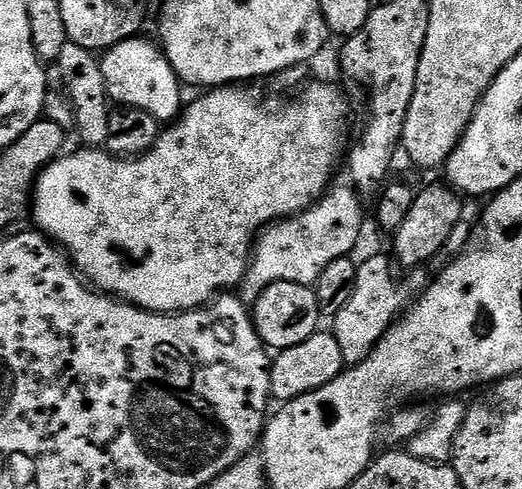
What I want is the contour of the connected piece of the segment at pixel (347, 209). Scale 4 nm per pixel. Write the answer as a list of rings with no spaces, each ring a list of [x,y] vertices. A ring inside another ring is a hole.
[[[346,187],[336,192],[324,192],[322,198],[304,212],[263,229],[253,245],[251,263],[243,276],[243,283],[237,288],[237,295],[244,304],[254,306],[260,294],[273,282],[314,286],[329,262],[337,262],[337,258],[354,253],[363,232],[364,201],[354,187]]]

